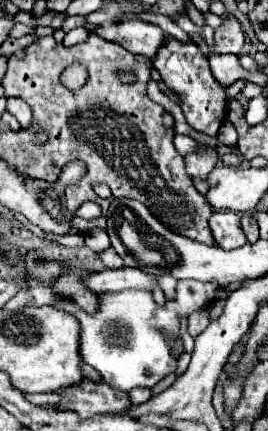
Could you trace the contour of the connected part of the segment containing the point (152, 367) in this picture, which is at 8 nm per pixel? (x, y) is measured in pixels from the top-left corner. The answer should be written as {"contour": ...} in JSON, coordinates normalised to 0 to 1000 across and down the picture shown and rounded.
{"contour":[[[675,647],[653,666],[653,689],[623,694],[616,708],[586,708],[571,684],[549,675],[437,675],[369,680],[369,722],[325,731],[295,722],[280,703],[205,684],[175,661],[116,666],[116,708],[168,712],[213,708],[295,745],[295,805],[310,838],[354,852],[384,884],[414,898],[489,907],[496,898],[578,898],[608,875],[660,856],[660,838],[638,828],[631,787],[668,782],[668,749],[683,735],[780,712],[810,694],[810,673],[840,668],[810,657],[757,657],[735,647]]]}

